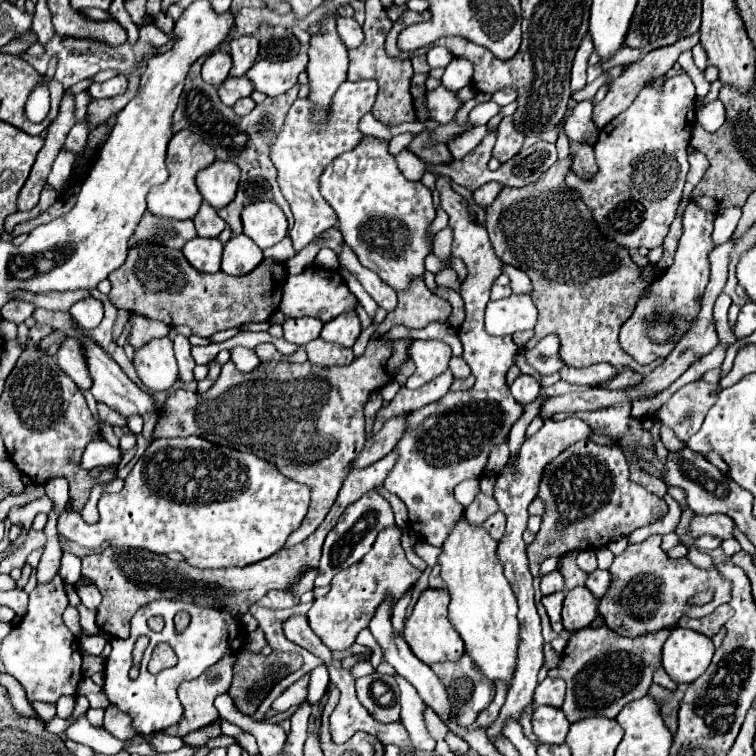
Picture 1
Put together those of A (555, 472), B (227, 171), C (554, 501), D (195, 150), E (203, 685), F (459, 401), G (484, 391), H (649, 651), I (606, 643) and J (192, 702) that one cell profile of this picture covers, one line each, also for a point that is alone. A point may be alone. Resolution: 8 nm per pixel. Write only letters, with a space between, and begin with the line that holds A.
A C
B
D
E J
F G
H I

